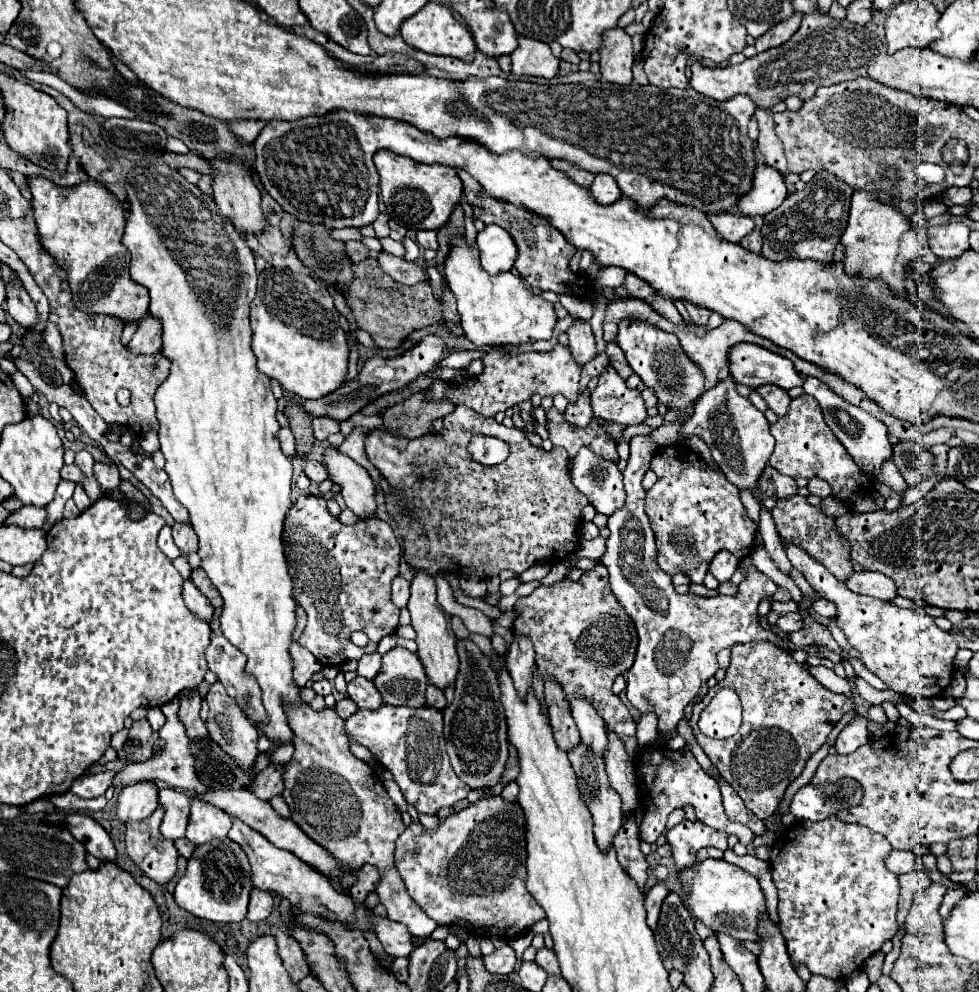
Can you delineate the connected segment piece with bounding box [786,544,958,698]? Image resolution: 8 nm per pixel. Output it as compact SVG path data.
M786 544L788 560L800 570L808 584L838 608L836 624L846 634L848 644L858 650L862 664L876 674L890 690L910 698L936 698L946 692L954 674L954 656L958 652L950 634L940 630L922 608L898 608L892 602L854 594L838 582L820 562L808 558L798 546Z

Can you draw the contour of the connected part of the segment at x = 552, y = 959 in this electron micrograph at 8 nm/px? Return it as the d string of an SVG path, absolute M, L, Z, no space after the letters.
M540 948L540 950L538 950L538 954L536 954L536 964L542 966L542 968L546 970L546 974L552 974L552 976L560 974L558 958L556 958L556 954L554 954L552 950L548 950L548 948Z

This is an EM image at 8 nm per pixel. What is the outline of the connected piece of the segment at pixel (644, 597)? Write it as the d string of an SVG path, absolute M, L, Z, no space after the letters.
M634 436L630 440L630 458L624 474L626 504L608 518L610 538L606 540L606 552L600 562L608 568L610 588L618 602L628 610L638 630L638 650L632 668L626 674L626 696L640 712L658 714L658 730L676 736L676 724L684 714L684 708L698 694L700 686L712 678L718 670L716 654L722 648L730 648L738 642L768 640L792 654L790 646L780 640L772 630L758 626L756 610L764 594L774 594L778 586L756 570L750 558L742 560L746 580L738 586L736 596L704 598L696 594L678 594L672 586L670 574L664 574L656 566L654 532L648 516L644 514L644 486L642 476L650 468L650 460L656 454L658 444L650 436Z

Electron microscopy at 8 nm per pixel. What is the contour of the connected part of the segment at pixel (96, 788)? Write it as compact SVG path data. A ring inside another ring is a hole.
M98 772L98 774L88 774L88 776L80 776L74 784L72 784L72 792L80 798L98 798L104 796L106 788L112 786L116 772Z

